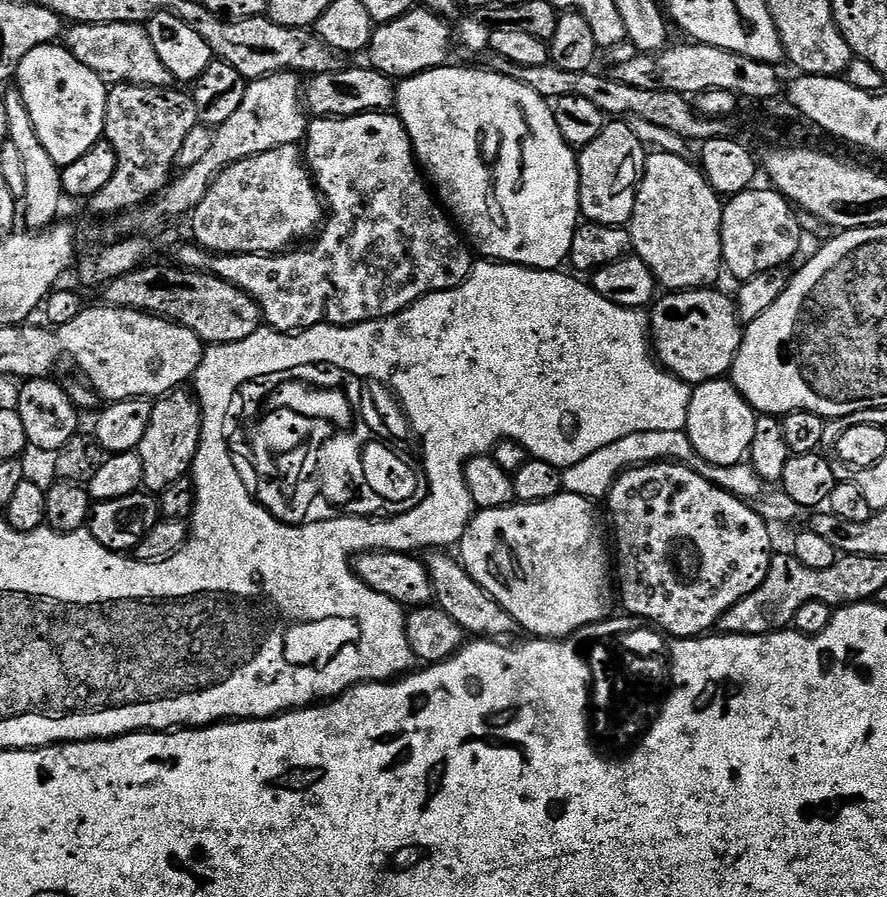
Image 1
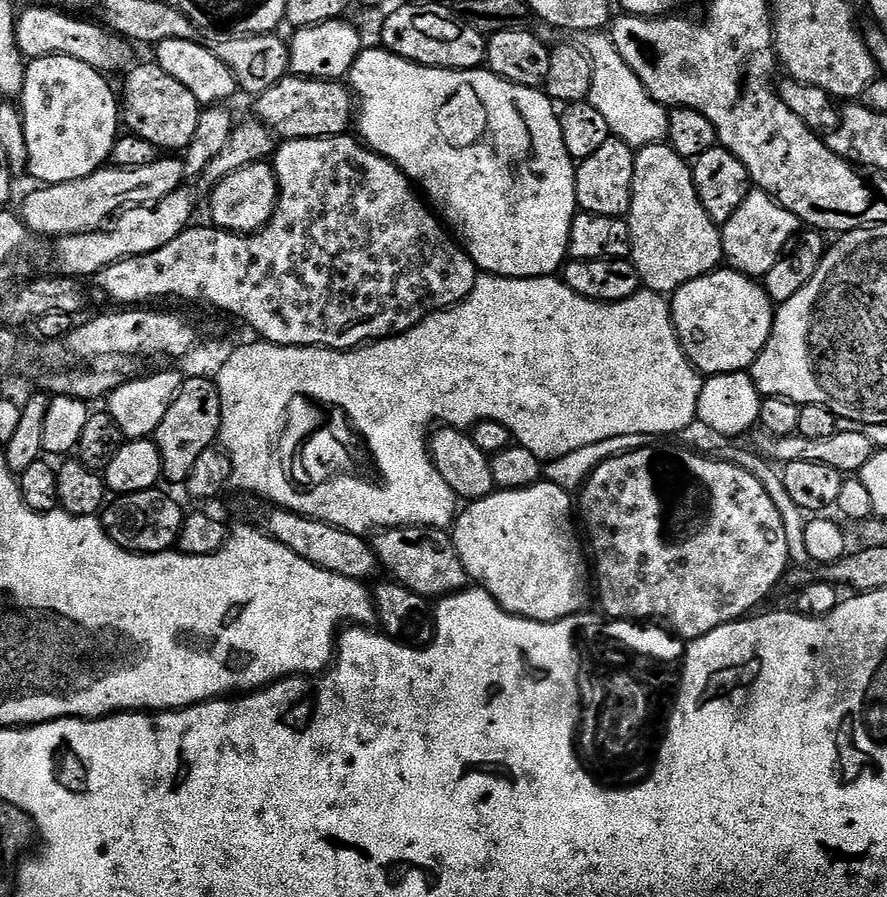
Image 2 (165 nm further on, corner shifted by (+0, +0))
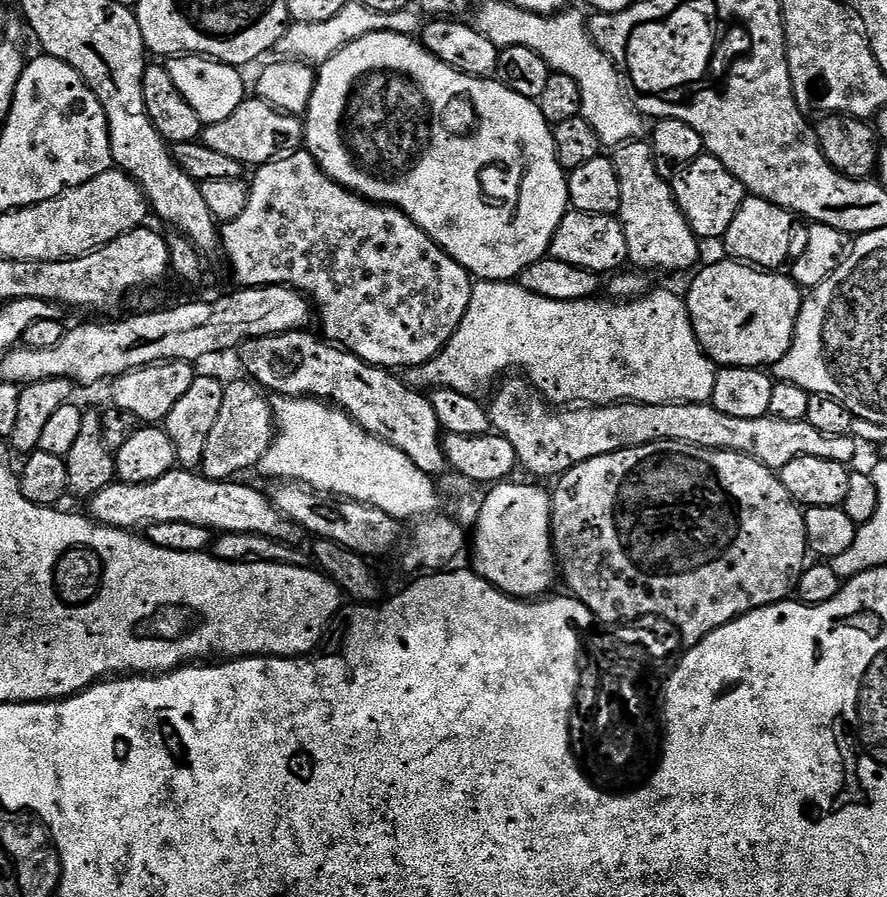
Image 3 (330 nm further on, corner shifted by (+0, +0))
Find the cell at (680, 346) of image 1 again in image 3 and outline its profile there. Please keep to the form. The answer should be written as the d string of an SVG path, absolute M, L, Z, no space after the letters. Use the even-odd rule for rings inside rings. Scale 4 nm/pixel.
M723 259L717 264L705 263L688 288L686 303L694 334L717 366L761 370L775 366L792 345L805 301L802 289L792 281L791 275Z

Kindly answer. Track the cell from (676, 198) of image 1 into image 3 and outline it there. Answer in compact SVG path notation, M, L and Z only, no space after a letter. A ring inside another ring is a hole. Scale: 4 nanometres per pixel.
M639 139L620 145L615 149L614 163L618 170L618 182L622 186L618 219L624 225L629 261L637 269L649 273L695 269L701 263L701 241L696 231L688 225L676 195L672 193L672 184L664 181L660 173L661 165L652 153L651 143Z

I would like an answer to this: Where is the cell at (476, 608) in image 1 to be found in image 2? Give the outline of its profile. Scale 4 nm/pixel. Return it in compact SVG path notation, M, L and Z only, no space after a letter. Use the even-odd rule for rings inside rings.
M385 528L371 537L379 567L389 572L395 583L414 590L425 598L443 598L469 587L470 577L462 558L458 558L456 543L443 528Z

